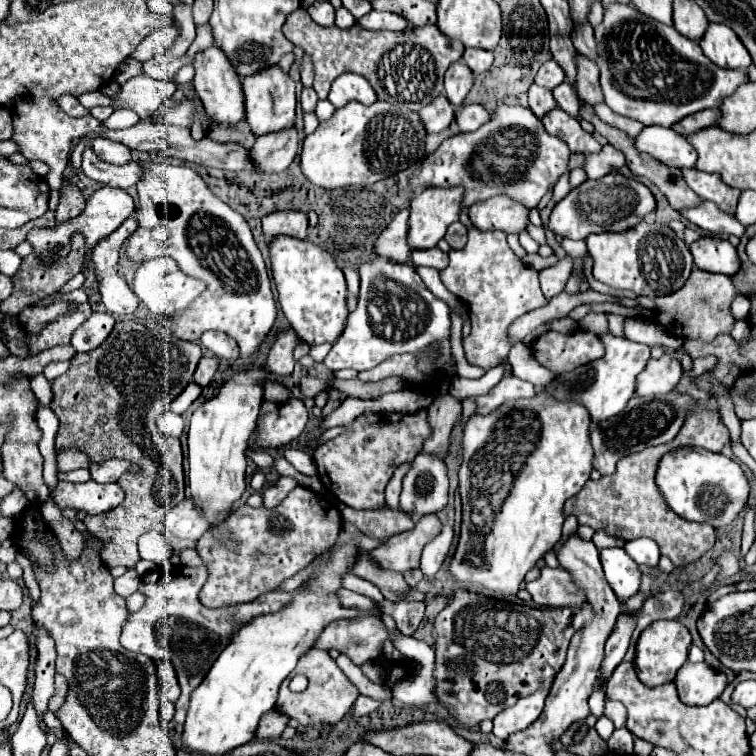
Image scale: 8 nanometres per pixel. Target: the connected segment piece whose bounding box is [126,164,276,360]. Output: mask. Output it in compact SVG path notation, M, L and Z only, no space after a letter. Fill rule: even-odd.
M144 164L144 168L144 178L138 182L140 210L136 210L134 214L138 228L126 244L128 260L140 264L158 256L170 256L176 260L184 274L206 282L206 290L190 304L190 308L180 310L170 318L170 334L174 334L180 340L196 342L208 330L222 330L238 342L240 360L246 360L260 346L260 342L266 338L276 320L276 302L272 298L266 264L252 238L248 222L242 214L238 214L226 202L222 202L192 168L168 164Z

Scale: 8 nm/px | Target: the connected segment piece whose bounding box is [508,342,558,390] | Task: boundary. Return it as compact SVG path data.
M518 342L516 346L512 346L512 350L508 354L508 362L512 366L514 376L518 376L518 378L522 378L522 380L526 380L530 384L534 384L536 390L544 390L546 384L550 384L550 380L554 380L558 376L558 374L546 370L544 366L540 366L538 362L534 362L530 350L522 342Z

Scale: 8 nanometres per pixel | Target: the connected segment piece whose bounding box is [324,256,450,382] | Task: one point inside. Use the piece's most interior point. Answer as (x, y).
(396, 313)

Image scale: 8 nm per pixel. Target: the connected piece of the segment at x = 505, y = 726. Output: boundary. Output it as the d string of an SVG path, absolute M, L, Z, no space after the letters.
M538 690L534 694L528 694L526 698L520 698L512 708L502 710L494 718L494 730L492 730L494 736L506 740L510 734L530 726L540 716L546 696L548 690Z

